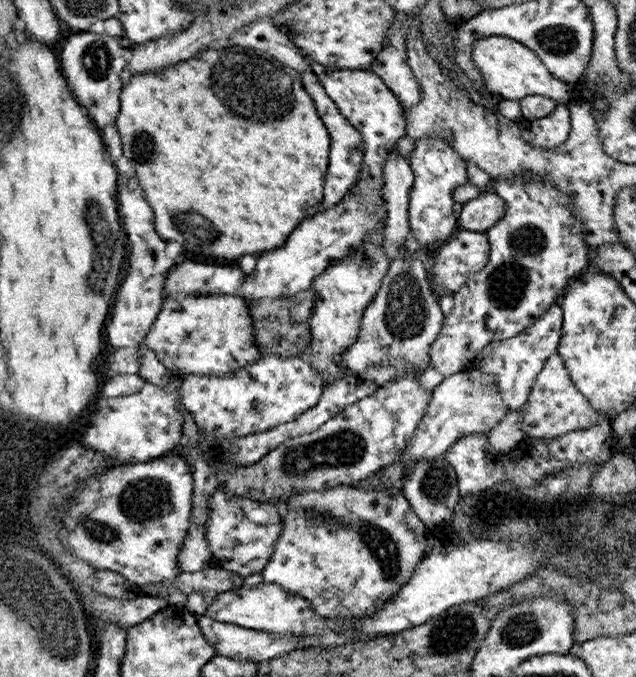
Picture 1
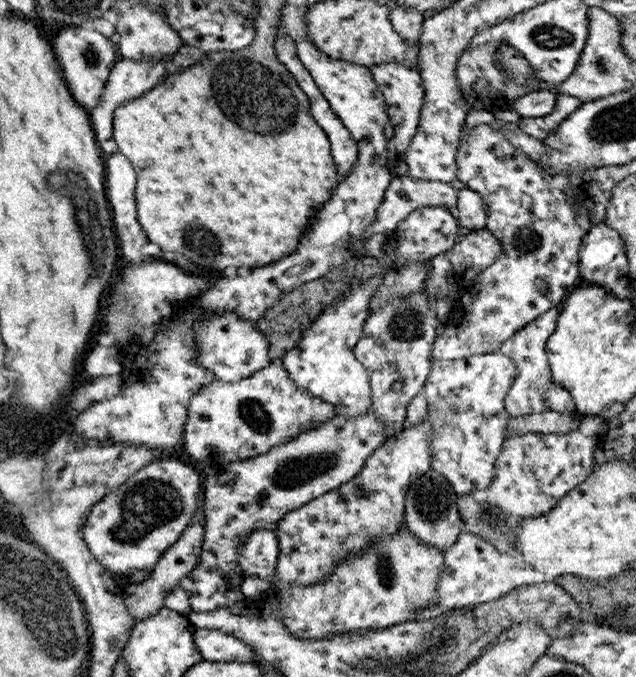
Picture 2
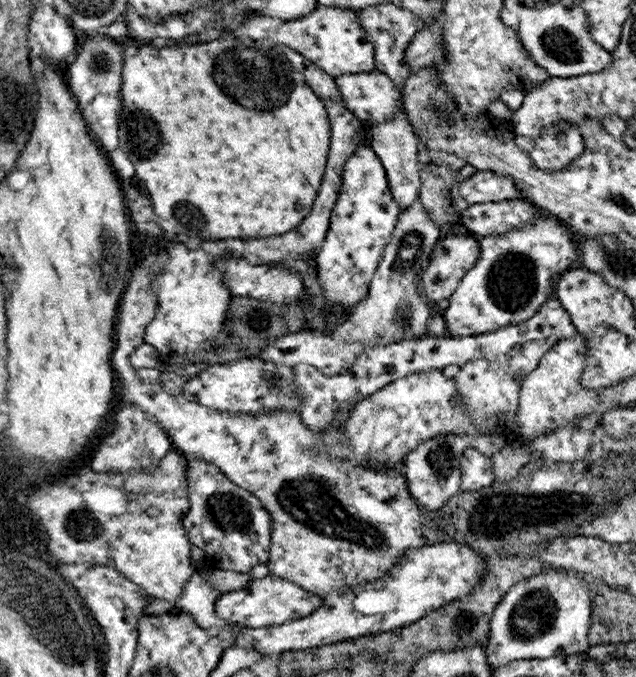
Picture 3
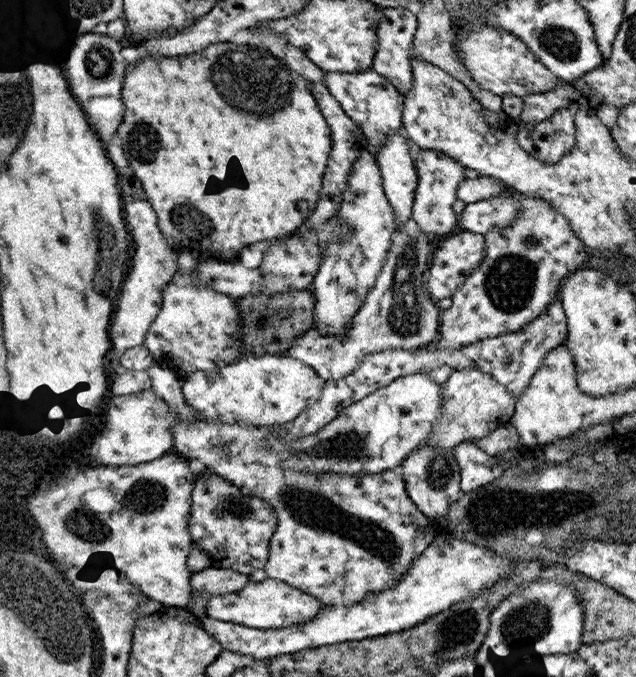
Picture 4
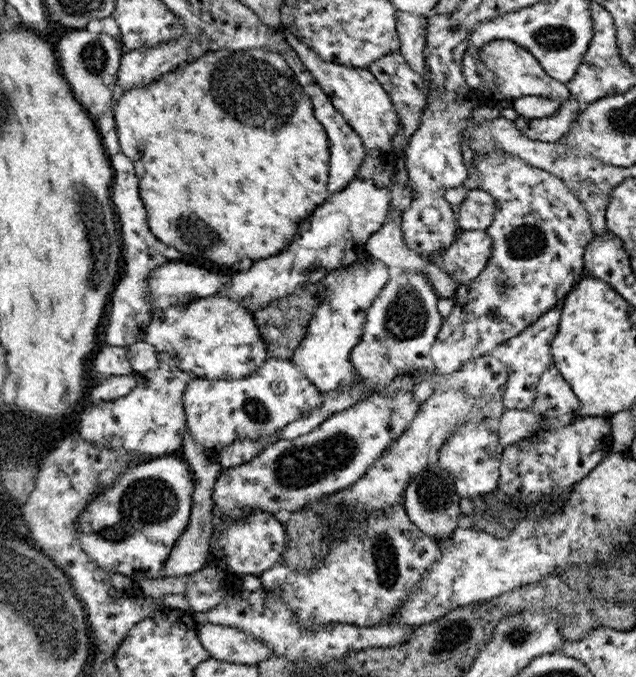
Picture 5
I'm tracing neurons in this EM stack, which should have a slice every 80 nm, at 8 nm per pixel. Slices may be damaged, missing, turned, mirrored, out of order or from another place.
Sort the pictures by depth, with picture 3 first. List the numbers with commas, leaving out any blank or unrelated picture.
3, 4, 1, 5, 2

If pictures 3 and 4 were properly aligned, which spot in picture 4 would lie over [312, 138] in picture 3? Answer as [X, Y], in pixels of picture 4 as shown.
[312, 138]

